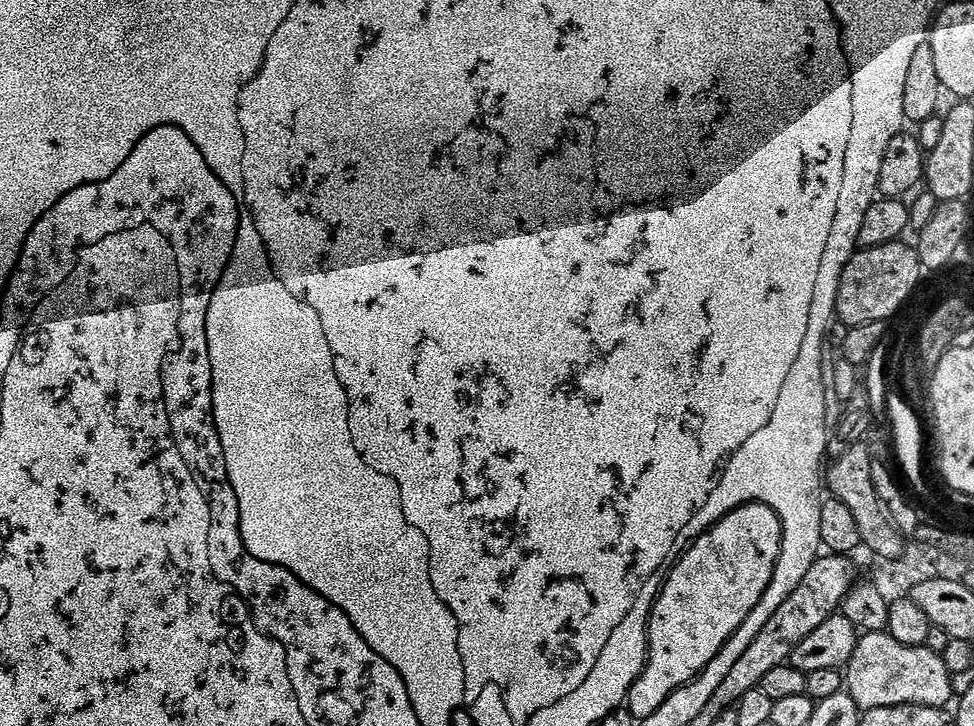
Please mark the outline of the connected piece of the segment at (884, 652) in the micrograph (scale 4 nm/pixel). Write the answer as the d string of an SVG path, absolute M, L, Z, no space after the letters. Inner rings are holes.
M887 631L870 632L861 635L856 642L856 649L846 665L846 691L862 710L881 708L882 706L902 706L903 704L921 704L927 708L944 708L947 700L954 696L952 675L946 670L944 657L931 648L911 648L902 646L902 642L889 636Z

